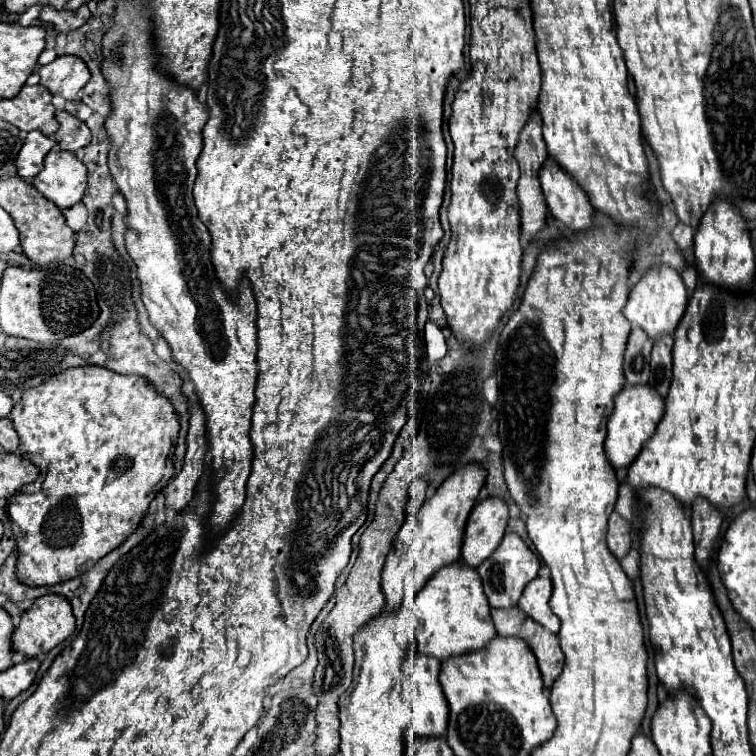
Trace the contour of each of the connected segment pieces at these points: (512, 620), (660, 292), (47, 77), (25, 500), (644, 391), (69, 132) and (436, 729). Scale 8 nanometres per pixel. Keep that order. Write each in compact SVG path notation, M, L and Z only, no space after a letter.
M517 607L511 609L491 609L491 617L501 637L523 639L537 657L539 671L547 683L555 681L563 669L563 653L557 635L545 631L539 623L523 615Z
M651 267L641 279L639 283L631 289L629 293L629 301L623 309L623 315L627 317L627 321L633 325L633 327L639 327L647 333L649 339L657 341L661 339L663 335L673 335L675 327L679 325L685 309L687 309L687 291L685 291L685 285L681 281L681 275L671 269L671 267Z
M77 55L59 57L57 61L39 67L39 75L39 83L43 87L47 87L53 95L61 95L67 101L75 99L91 77L85 61Z
M93 365L71 367L67 371L61 371L59 375L49 377L41 385L23 391L21 401L15 403L9 417L13 419L13 427L19 435L19 441L21 441L19 443L21 455L41 469L39 479L35 483L23 487L19 493L15 493L9 499L9 505L7 505L7 513L9 513L9 519L11 519L11 529L13 529L13 535L17 539L17 547L19 547L17 575L23 583L29 583L29 585L55 585L59 581L67 581L67 579L73 579L73 577L85 573L103 555L107 555L109 551L119 547L131 535L131 531L135 531L135 527L139 525L139 521L147 513L149 503L155 499L155 495L175 475L173 445L175 445L177 433L179 433L179 417L177 417L171 401L163 399L155 391L155 387L151 387L151 383L147 383L147 379L139 379L139 375L119 375L115 371L107 371L105 367L93 367Z
M625 385L615 397L615 409L607 421L607 439L605 439L605 455L613 469L629 467L639 455L643 443L651 439L657 429L657 423L663 415L663 399L655 389L647 385Z
M59 111L57 113L57 121L59 121L59 131L55 133L57 143L61 149L65 151L77 151L81 147L85 147L91 141L91 131L89 127L77 119L73 113L67 111Z
M413 653L403 663L403 699L411 707L411 727L417 735L423 737L441 737L447 733L447 721L449 721L449 705L439 685L439 667L441 663L433 657L417 655Z

